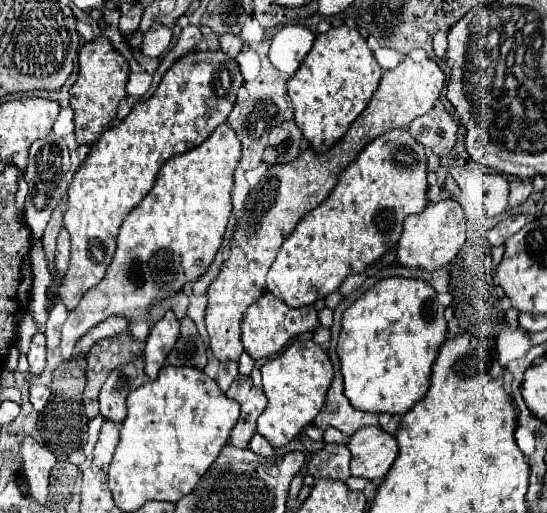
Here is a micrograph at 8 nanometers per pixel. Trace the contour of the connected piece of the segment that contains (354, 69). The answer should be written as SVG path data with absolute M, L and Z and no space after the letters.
M339 26L339 28L331 28L327 34L317 34L311 52L305 56L303 64L287 82L287 92L295 106L295 124L301 128L303 136L317 152L327 152L337 140L341 140L341 136L349 130L351 122L365 110L369 98L377 90L381 74L383 70L379 62L375 60L373 52L367 46L367 40L359 34L357 28L351 30L347 26Z

